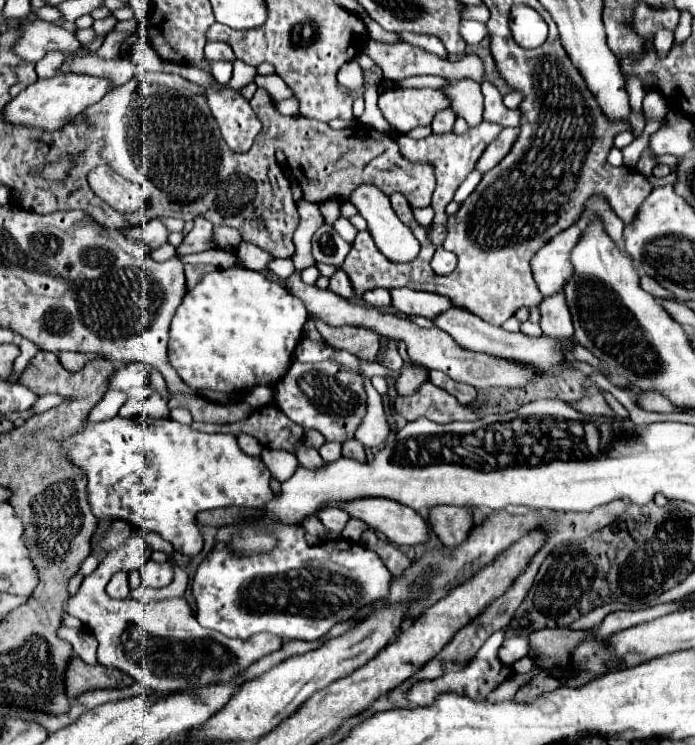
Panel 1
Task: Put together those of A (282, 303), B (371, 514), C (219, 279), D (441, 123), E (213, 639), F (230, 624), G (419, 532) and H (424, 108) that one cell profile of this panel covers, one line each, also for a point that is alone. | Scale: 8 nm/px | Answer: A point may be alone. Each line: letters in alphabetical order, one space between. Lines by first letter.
A C
B G
D
E
F
H

